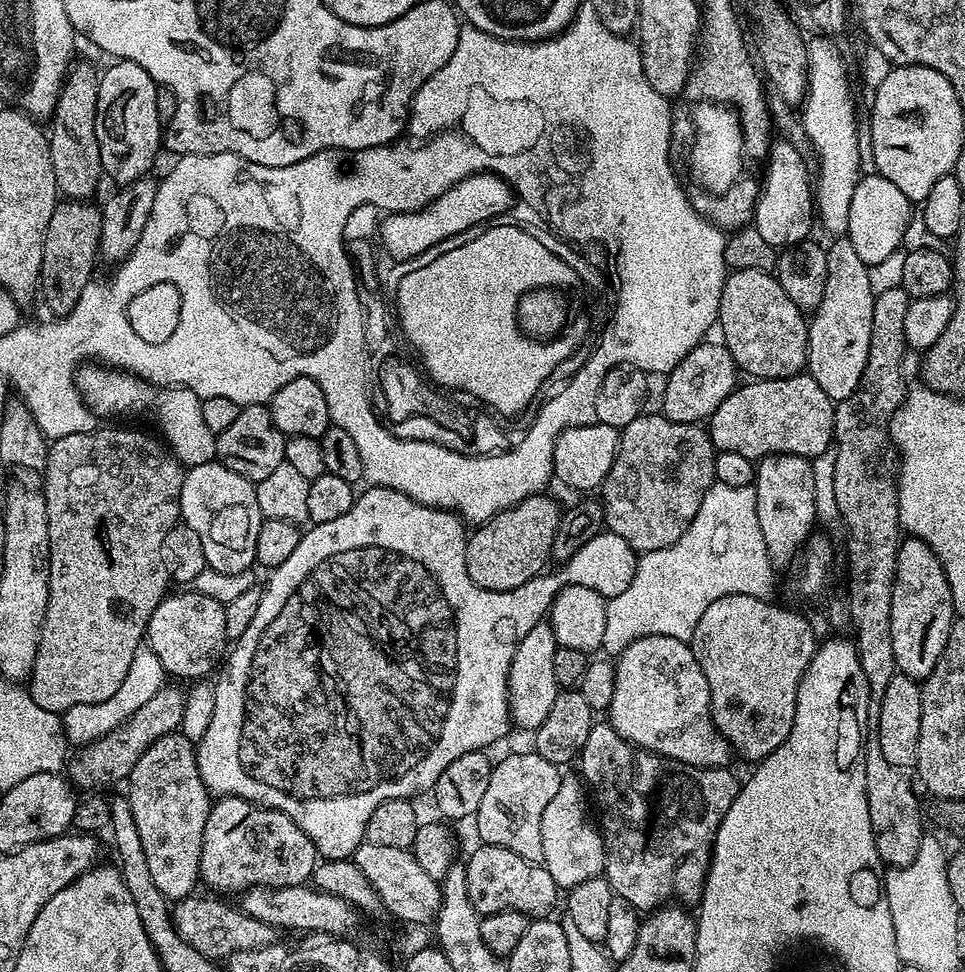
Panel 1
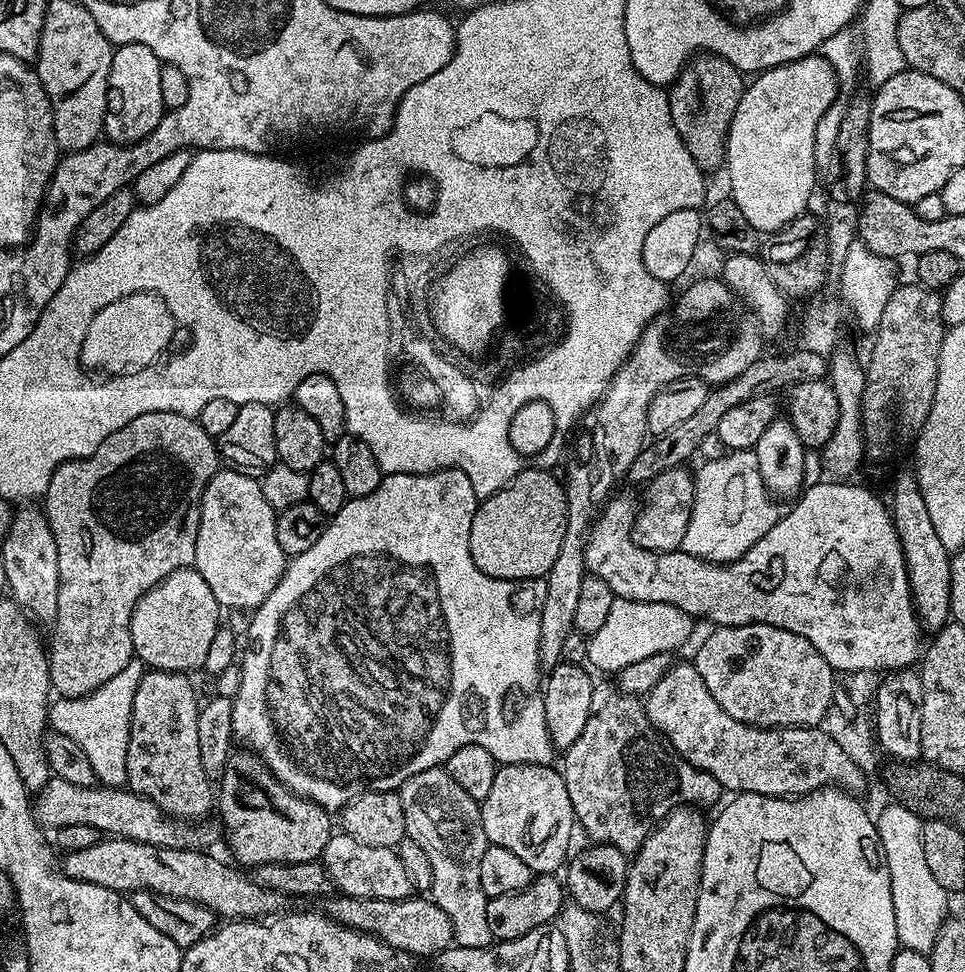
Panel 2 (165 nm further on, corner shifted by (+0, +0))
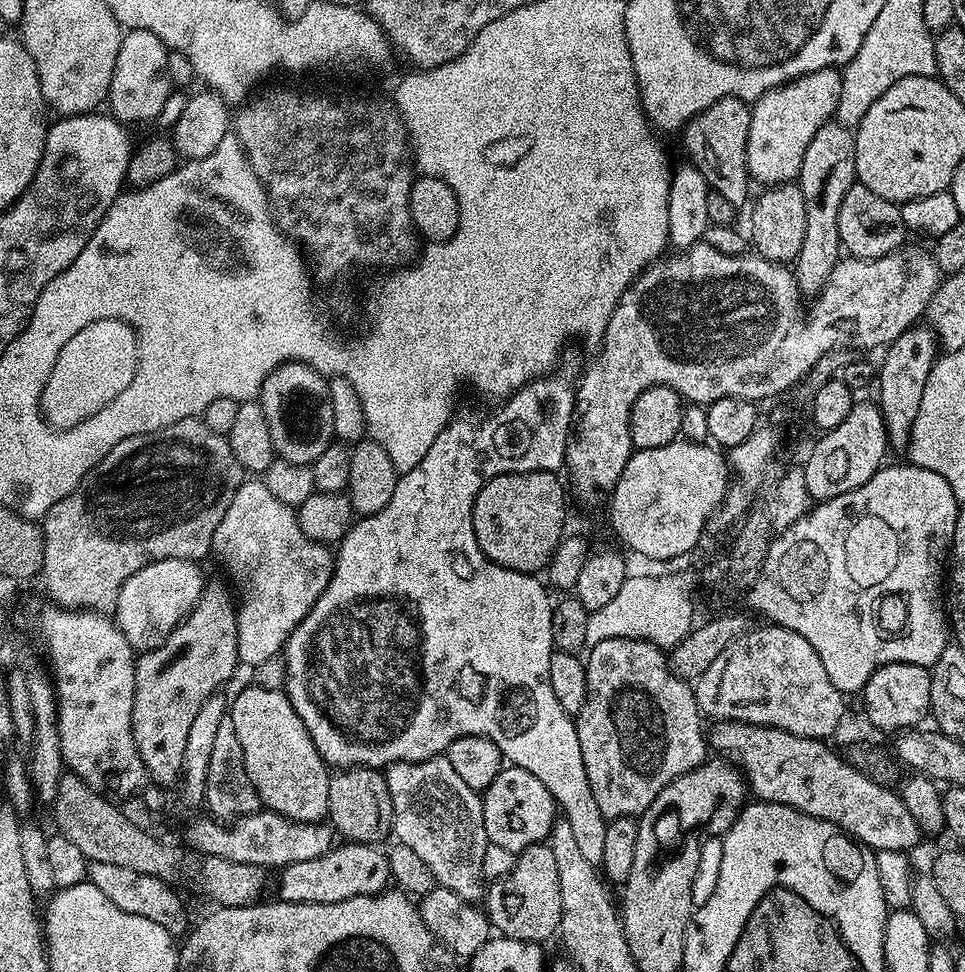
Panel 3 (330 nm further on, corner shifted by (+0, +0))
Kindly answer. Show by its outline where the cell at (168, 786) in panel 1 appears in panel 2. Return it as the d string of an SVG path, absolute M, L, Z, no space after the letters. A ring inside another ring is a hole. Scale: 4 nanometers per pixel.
M155 670L145 671L142 682L138 686L138 694L134 694L134 710L132 711L132 721L130 722L130 742L126 750L126 778L128 779L127 787L139 796L150 798L166 815L174 817L181 822L200 822L205 819L204 816L208 811L214 808L214 784L208 779L206 770L202 766L202 754L198 750L198 714L202 704L198 699L196 701L196 692L192 689L192 684L187 675L178 672L157 672Z

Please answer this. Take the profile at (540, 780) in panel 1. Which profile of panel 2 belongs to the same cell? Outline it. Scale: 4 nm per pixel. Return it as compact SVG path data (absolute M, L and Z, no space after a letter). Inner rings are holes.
M505 764L497 767L490 794L479 801L482 830L486 830L489 845L502 846L502 850L518 854L533 874L556 874L559 868L561 871L565 867L570 856L568 847L572 844L572 828L577 827L576 815L570 806L570 794L566 794L566 782L563 775L554 769L547 764Z

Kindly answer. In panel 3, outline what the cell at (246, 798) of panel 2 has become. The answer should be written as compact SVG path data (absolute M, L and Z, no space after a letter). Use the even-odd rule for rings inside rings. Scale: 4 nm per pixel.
M279 687L276 688L244 688L236 697L234 695L231 697L230 715L234 722L234 731L238 733L238 742L242 742L242 754L246 762L246 774L250 774L250 782L254 782L254 790L258 794L261 805L267 811L281 812L286 818L296 820L299 824L315 824L323 821L328 815L328 803L330 802L330 768L318 754L318 750L314 746L314 742L310 738L310 734L306 730L302 718L298 718L294 706L288 701L288 693Z

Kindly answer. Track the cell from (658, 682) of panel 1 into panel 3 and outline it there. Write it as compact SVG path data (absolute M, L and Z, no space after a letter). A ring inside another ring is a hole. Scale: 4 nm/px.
M716 720L706 739L713 749L716 748L723 759L733 763L741 772L747 787L757 801L765 804L785 804L797 808L802 814L819 820L838 824L853 840L873 850L912 850L922 837L920 823L906 810L899 791L866 778L854 766L850 766L839 751L827 748L824 740L805 736L795 736L781 728L771 728L768 724L748 724L744 720Z

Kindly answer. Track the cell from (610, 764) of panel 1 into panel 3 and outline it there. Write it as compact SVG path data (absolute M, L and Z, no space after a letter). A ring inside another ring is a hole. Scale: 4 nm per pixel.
M606 638L602 642L591 645L586 652L586 663L584 666L586 670L586 702L582 702L582 710L575 716L576 733L578 734L578 746L582 746L582 762L586 766L586 778L590 782L590 790L594 790L594 798L598 801L598 810L602 810L602 814L608 820L617 820L619 816L631 816L639 818L644 815L644 812L654 802L654 798L658 798L658 794L662 794L662 790L666 786L670 786L670 782L674 782L674 778L678 778L682 774L686 774L690 770L694 770L699 764L703 764L710 756L710 745L706 739L705 729L700 729L700 720L702 721L702 713L696 704L696 693L693 685L687 680L680 680L672 673L672 669L668 666L668 658L665 649L659 648L656 644L651 644L645 640L635 640L634 638Z

